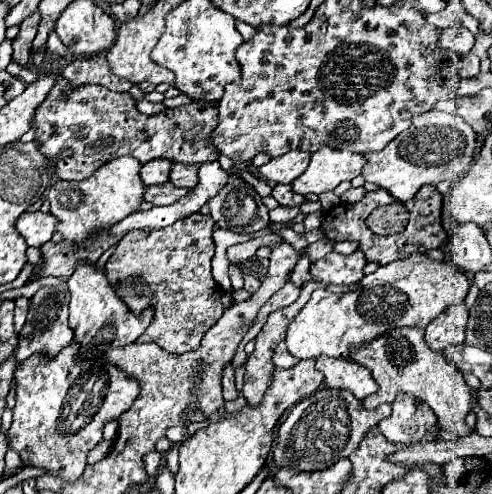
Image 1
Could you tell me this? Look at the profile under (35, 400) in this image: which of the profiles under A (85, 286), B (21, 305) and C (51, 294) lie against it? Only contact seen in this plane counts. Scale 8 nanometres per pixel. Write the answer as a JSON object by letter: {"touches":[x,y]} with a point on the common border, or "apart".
{"A":{"touches":[76,356]},"B":"apart","C":{"touches":[45,355]}}

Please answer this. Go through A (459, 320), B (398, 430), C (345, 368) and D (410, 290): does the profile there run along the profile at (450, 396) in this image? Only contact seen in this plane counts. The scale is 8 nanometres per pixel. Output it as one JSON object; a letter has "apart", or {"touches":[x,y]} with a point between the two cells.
{"A":{"touches":[429,345]},"B":{"touches":[419,401]},"C":{"touches":[370,375]},"D":{"touches":[383,335]}}

